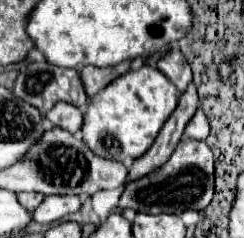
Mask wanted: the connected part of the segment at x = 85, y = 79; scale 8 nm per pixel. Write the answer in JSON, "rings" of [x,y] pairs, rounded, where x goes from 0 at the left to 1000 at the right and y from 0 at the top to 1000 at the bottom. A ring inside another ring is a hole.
{"rings":[[[500,261],[475,286],[385,286],[385,277],[336,286],[328,319],[336,319],[336,353],[352,370],[352,403],[377,412],[393,387],[434,370],[459,336],[516,311],[525,294],[533,294],[533,261]]]}

